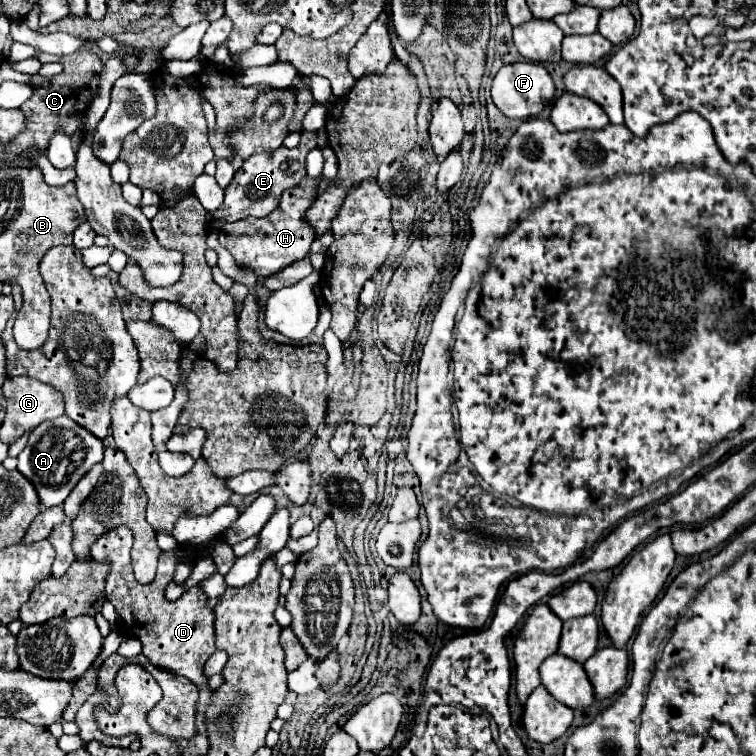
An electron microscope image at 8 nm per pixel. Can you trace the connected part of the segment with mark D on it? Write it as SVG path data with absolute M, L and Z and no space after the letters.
M117 526L109 530L107 534L99 536L97 542L91 546L91 558L97 562L111 562L113 570L107 578L105 596L115 606L119 614L119 632L131 638L137 638L143 646L141 654L151 660L153 666L159 666L161 670L175 672L179 676L193 680L205 680L203 666L207 658L217 650L215 648L215 610L207 606L207 594L197 586L187 590L181 598L175 602L169 602L165 598L165 588L175 576L177 562L185 562L189 566L193 564L193 554L185 552L185 546L179 546L177 552L161 552L159 558L159 570L153 584L139 584L133 578L133 568L129 550L133 545L133 534L125 526Z

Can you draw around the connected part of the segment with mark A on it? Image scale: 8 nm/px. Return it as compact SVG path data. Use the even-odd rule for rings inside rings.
M63 416L53 422L43 422L39 428L35 428L29 434L27 446L17 456L17 460L17 470L35 486L41 506L51 508L63 504L69 492L77 486L77 482L97 462L103 460L103 444L99 438L75 424L69 416Z

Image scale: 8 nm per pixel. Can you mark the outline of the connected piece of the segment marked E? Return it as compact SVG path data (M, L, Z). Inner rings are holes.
M317 130L315 132L301 132L301 142L299 142L297 148L289 150L289 148L281 146L279 150L275 150L271 154L253 154L251 158L247 158L243 162L243 166L235 172L229 186L225 188L223 204L215 212L207 212L207 231L221 230L225 223L237 222L237 220L243 220L247 216L263 218L263 216L271 214L277 208L281 194L289 188L297 186L303 180L303 176L305 176L305 156L315 146L317 146Z

